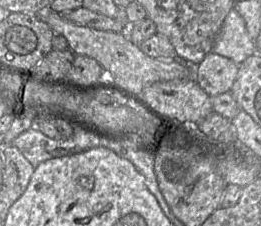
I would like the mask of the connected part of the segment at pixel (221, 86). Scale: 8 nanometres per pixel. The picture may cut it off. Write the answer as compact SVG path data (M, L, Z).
M210 52L195 66L194 80L211 97L230 92L238 70L239 64Z

